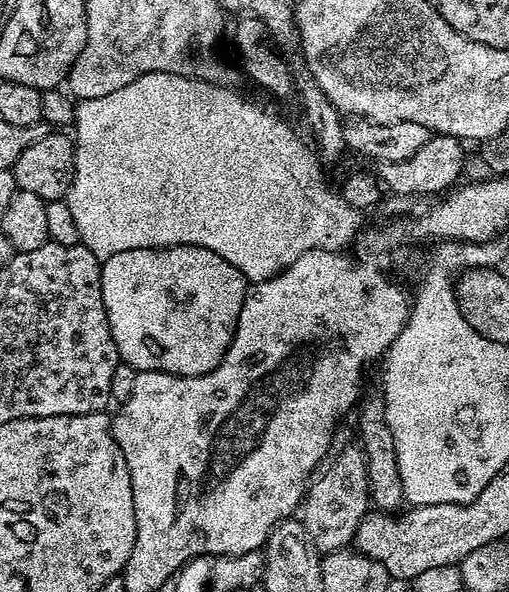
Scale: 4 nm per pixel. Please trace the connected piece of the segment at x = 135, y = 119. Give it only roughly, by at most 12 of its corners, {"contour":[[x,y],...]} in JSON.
{"contour":[[236,87],[75,108],[87,250],[190,244],[250,285],[362,213]]}

